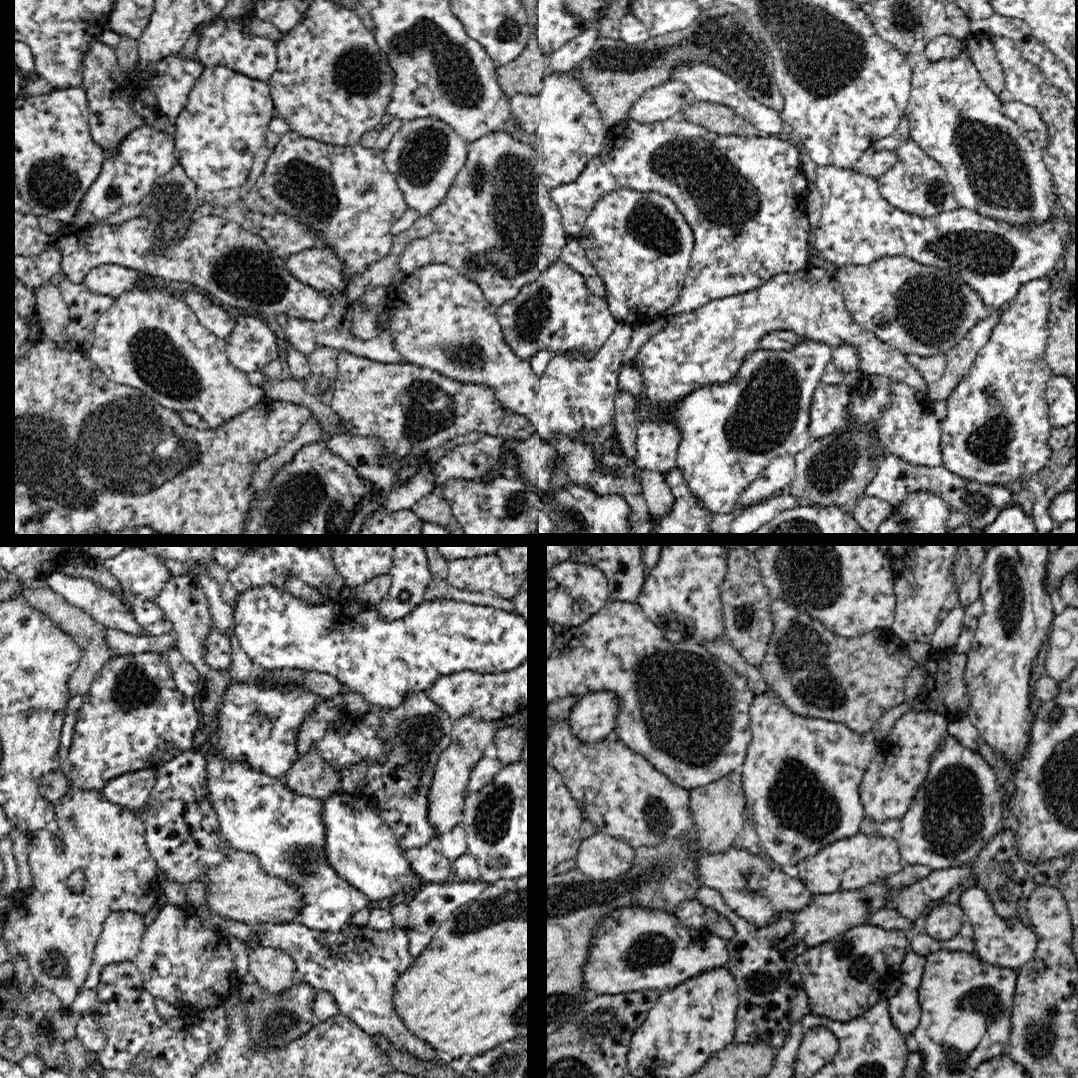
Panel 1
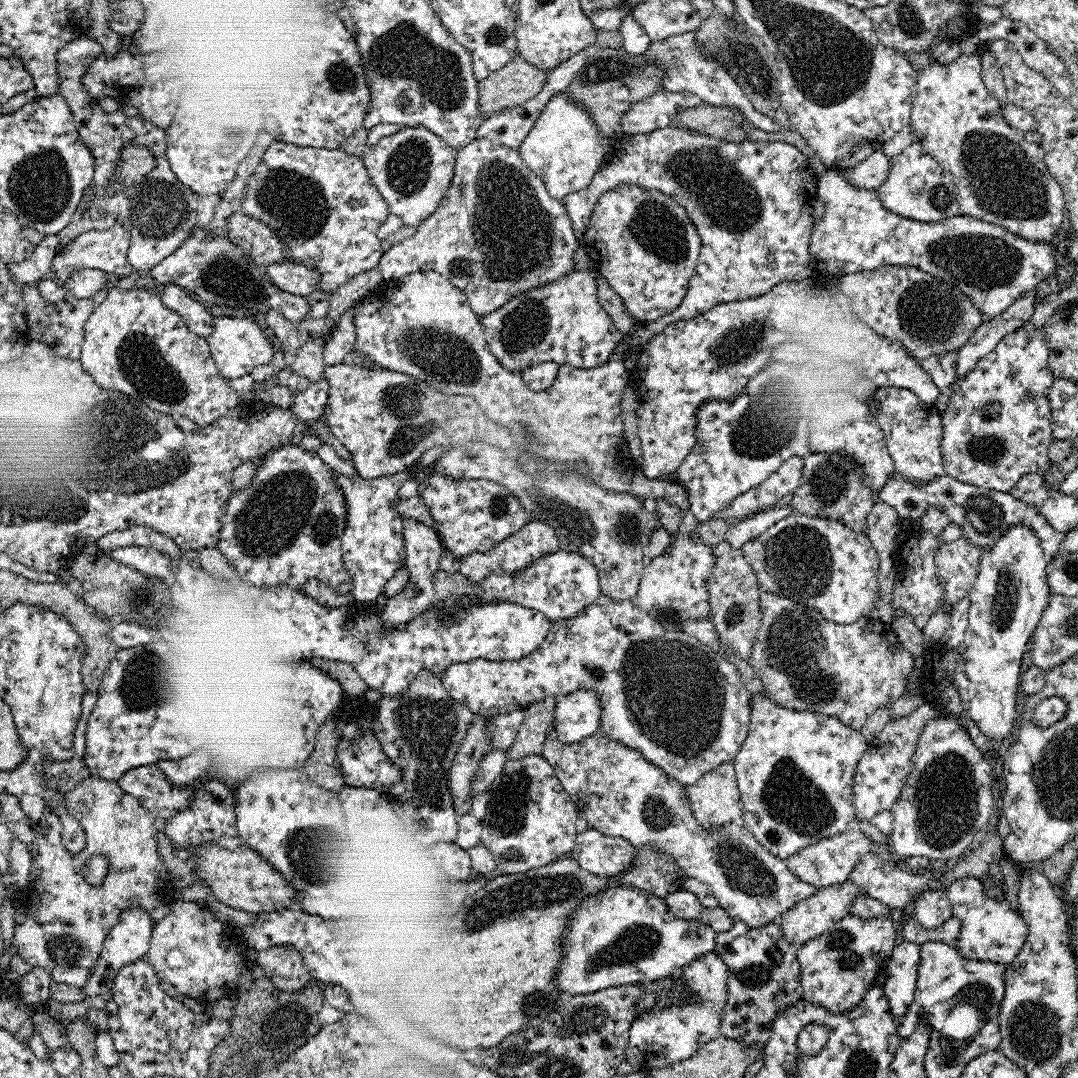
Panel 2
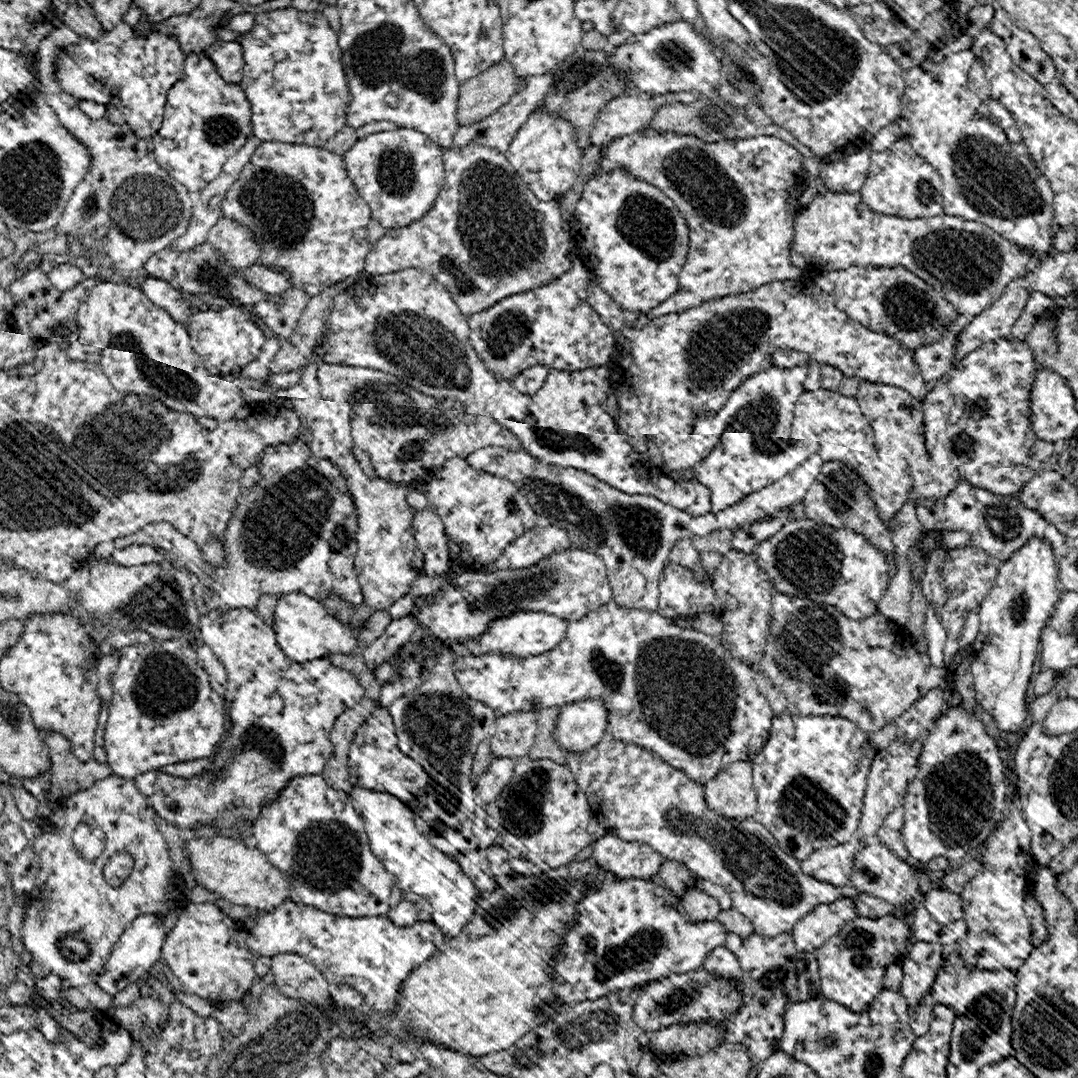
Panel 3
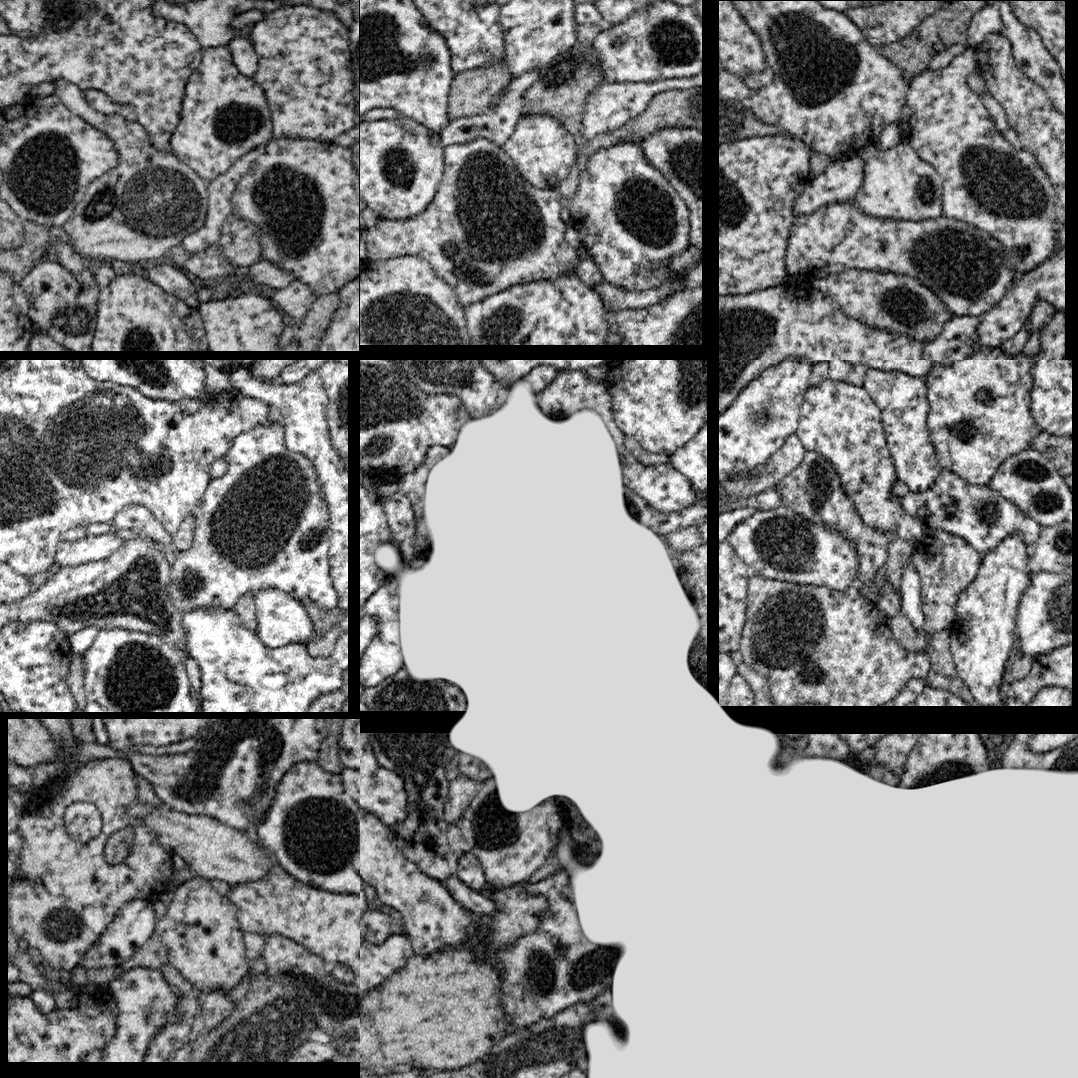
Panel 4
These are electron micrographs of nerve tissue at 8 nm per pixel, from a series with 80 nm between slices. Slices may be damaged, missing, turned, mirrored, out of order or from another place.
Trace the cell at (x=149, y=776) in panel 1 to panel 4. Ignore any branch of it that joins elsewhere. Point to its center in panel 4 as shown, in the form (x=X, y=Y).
(x=255, y=700)

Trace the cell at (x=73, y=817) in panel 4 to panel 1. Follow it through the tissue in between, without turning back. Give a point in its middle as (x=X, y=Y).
(x=14, y=664)

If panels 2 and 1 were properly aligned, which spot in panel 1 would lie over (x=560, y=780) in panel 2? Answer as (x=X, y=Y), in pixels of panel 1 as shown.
(x=568, y=787)

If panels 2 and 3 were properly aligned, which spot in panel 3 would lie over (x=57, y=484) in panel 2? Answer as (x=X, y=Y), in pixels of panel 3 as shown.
(x=71, y=486)

